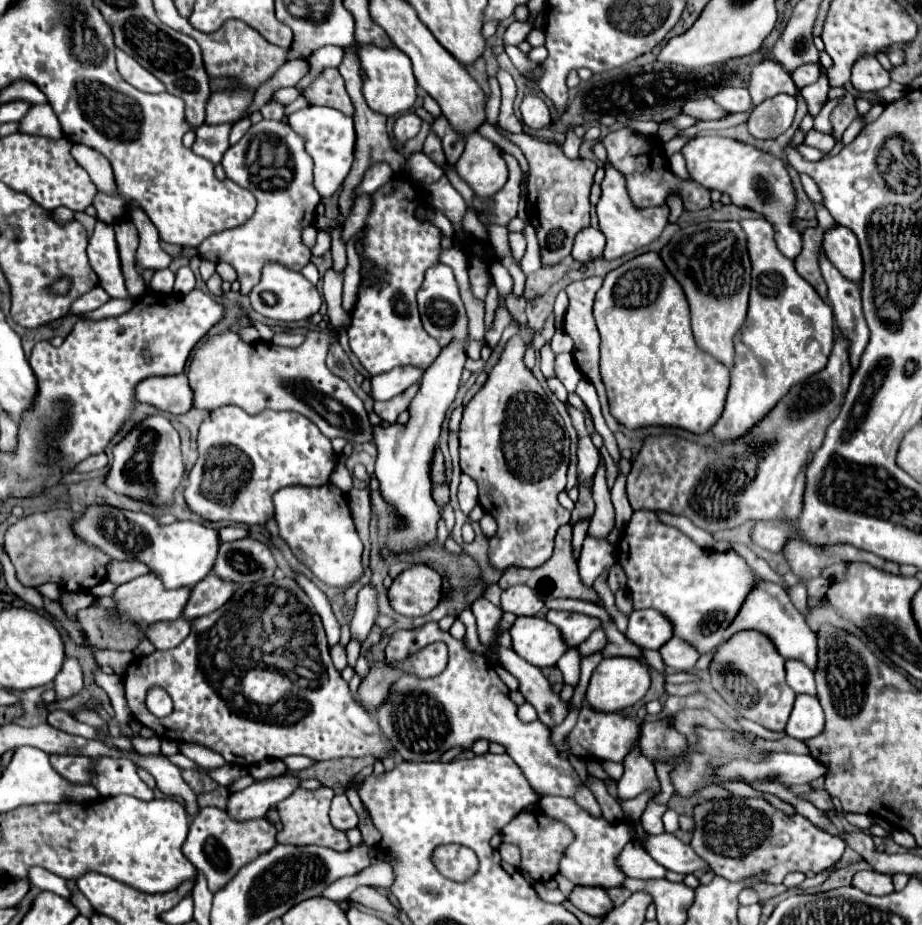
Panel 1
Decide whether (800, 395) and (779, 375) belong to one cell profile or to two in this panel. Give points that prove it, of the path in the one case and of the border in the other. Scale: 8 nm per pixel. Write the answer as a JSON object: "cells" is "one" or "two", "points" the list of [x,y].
{"cells":"two","points":[[755,428],[775,408],[776,403],[787,397],[793,386],[804,382],[817,372],[823,371],[823,368],[825,368],[829,361],[832,350]]}

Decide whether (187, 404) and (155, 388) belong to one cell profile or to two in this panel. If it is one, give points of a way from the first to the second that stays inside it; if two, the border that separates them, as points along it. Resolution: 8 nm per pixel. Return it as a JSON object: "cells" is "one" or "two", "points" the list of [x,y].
{"cells":"one","points":[[173,390]]}

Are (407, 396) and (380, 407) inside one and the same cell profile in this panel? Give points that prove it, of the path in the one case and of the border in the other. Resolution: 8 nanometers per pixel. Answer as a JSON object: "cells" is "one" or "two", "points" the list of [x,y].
{"cells":"one","points":[[382,406]]}

